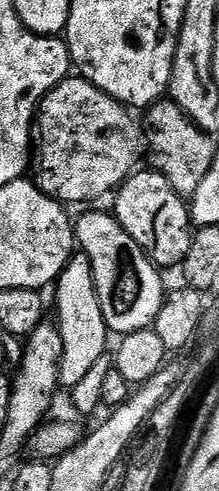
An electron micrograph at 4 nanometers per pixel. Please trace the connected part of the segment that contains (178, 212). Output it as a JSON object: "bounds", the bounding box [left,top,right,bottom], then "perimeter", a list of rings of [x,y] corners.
{"bounds":[116,170,194,270],"perimeter":[[[155,170],[133,171],[116,192],[116,221],[142,246],[142,250],[161,270],[183,265],[190,250],[194,225],[185,197],[179,196],[164,175]]]}

